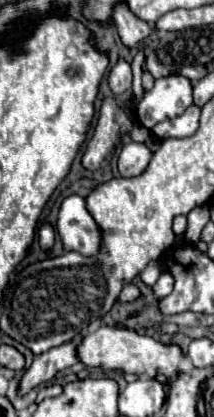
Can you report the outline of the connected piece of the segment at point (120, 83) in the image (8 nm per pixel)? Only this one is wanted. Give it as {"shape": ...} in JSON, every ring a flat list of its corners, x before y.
{"shape":[[119,59,109,71,109,89,113,93,125,93,131,89,131,65]]}

